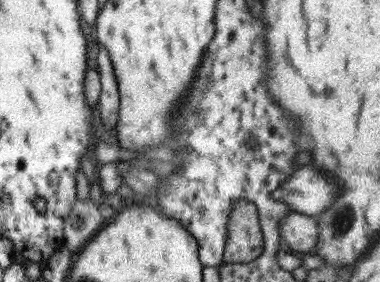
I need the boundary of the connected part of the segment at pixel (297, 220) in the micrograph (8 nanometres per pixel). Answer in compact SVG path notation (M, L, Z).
M296 212L285 215L278 224L280 243L286 249L311 253L317 239L315 217Z

